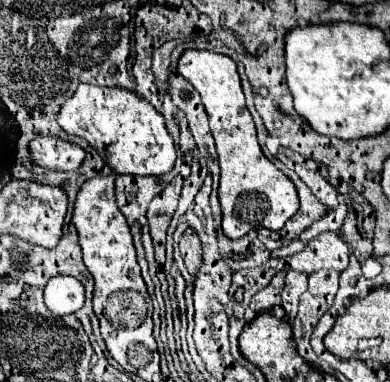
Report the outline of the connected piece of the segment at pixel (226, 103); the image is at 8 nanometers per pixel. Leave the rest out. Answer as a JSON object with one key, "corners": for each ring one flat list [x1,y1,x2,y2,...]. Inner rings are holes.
{"corners":[[185,49,177,63,177,73,183,75,201,95,205,111,209,115,211,133,215,137,221,181,219,181,219,203,223,211,223,235,227,239,241,239,251,229,279,231,299,209,299,197,295,185,263,155,257,143,255,123,245,107,245,95,237,65,231,57]]}

